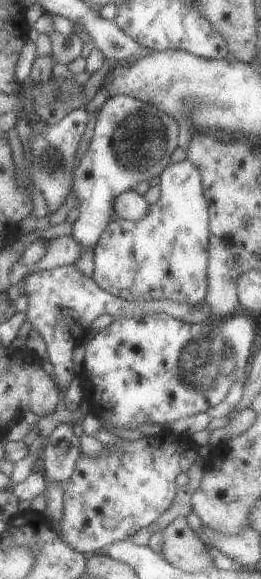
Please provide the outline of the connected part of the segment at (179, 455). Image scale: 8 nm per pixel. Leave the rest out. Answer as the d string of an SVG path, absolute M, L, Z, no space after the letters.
M153 431L146 437L125 441L118 445L103 443L104 447L99 457L92 458L79 453L79 459L75 463L73 473L63 489L63 517L55 526L63 532L65 537L75 544L77 553L87 556L100 553L110 543L126 540L133 537L141 527L147 527L153 523L159 515L165 513L170 507L177 486L175 477L179 473L186 472L195 460L199 460L196 442L197 437L188 436L185 433Z

